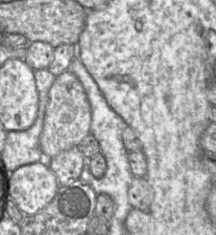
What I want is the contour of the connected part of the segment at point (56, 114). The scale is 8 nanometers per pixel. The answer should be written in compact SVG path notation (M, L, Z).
M66 70L56 77L49 90L44 126L39 141L44 157L50 159L63 151L78 147L90 133L90 126L91 107L84 87L71 71Z

